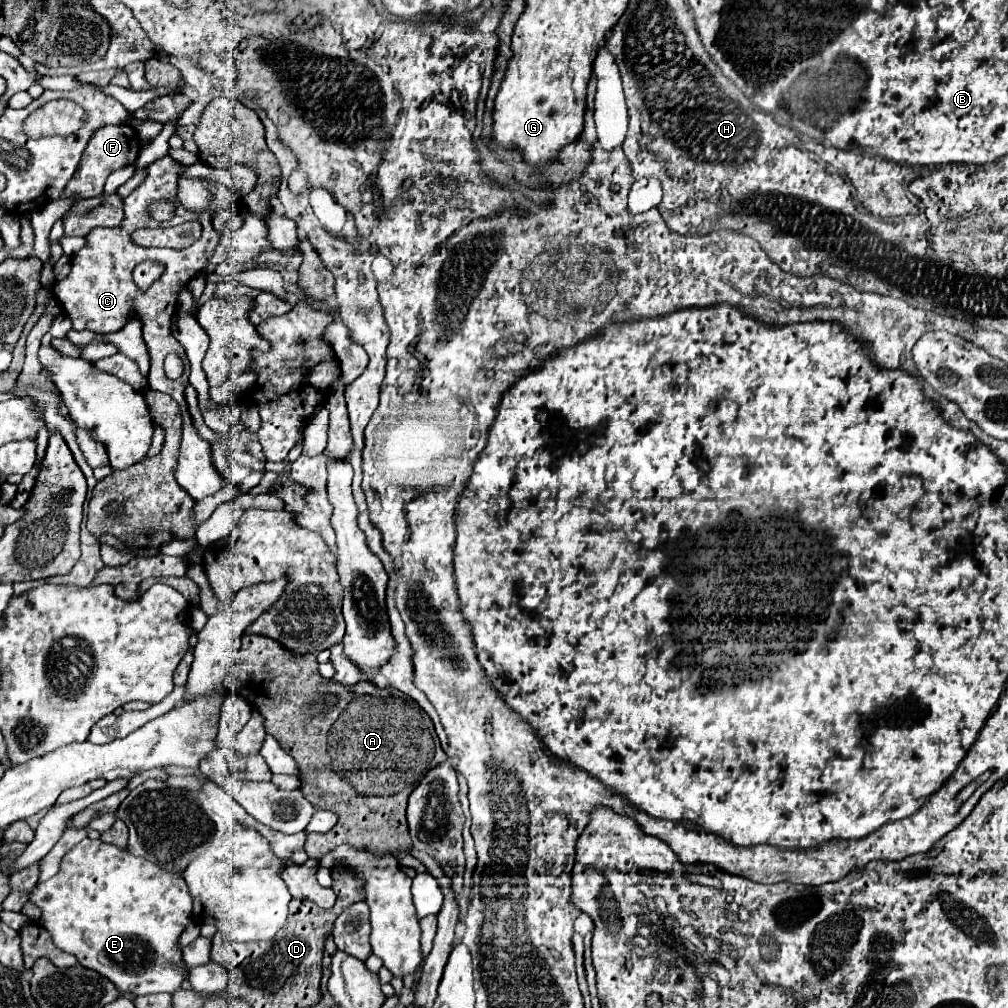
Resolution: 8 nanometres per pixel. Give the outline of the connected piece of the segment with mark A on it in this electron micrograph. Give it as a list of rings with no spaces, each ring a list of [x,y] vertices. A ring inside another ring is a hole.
[[[246,634],[242,638],[242,646],[238,650],[238,658],[234,662],[232,672],[228,674],[228,690],[232,694],[242,694],[252,706],[256,706],[266,718],[266,732],[276,736],[280,746],[296,760],[304,784],[300,786],[306,798],[320,810],[332,810],[338,814],[338,822],[332,830],[319,834],[308,833],[304,850],[311,859],[320,860],[330,850],[336,850],[342,844],[354,846],[359,850],[367,850],[378,854],[394,854],[408,852],[412,848],[408,822],[406,822],[406,806],[410,792],[420,784],[426,770],[446,762],[446,754],[440,748],[440,740],[436,736],[434,724],[430,716],[410,698],[406,698],[400,690],[378,688],[374,682],[360,680],[348,690],[342,686],[338,690],[338,706],[330,710],[330,714],[322,714],[314,722],[306,722],[302,718],[302,706],[310,702],[310,698],[318,698],[324,692],[336,692],[336,682],[326,680],[318,674],[316,654],[294,654],[286,650],[280,642],[274,642],[268,636]]]

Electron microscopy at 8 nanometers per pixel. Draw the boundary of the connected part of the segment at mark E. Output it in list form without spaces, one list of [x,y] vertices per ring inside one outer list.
[[[84,838],[66,852],[60,872],[30,892],[30,900],[42,910],[40,922],[50,932],[54,944],[64,952],[74,954],[82,966],[108,978],[120,992],[130,992],[134,996],[156,992],[172,994],[182,986],[186,964],[178,938],[192,914],[192,896],[182,872],[162,870],[100,838]]]

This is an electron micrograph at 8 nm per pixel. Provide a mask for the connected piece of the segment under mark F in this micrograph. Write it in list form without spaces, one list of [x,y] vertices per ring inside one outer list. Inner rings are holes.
[[[108,124],[108,126],[98,128],[90,136],[88,146],[86,146],[86,150],[82,154],[82,160],[78,164],[78,170],[74,172],[72,180],[66,186],[66,196],[72,196],[72,194],[76,194],[78,198],[100,196],[106,178],[114,170],[132,164],[138,158],[138,152],[140,152],[140,142],[138,142],[138,136],[136,136],[136,132],[134,132],[134,128],[130,124]]]

